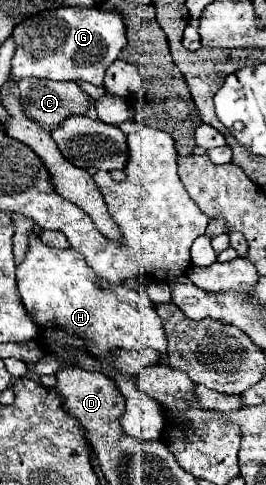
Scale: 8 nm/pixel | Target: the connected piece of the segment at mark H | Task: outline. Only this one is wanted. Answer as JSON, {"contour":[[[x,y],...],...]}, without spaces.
{"contour":[[[33,233],[29,235],[29,253],[25,261],[17,267],[17,283],[19,283],[19,293],[23,299],[23,305],[31,319],[39,327],[39,341],[55,341],[61,343],[63,347],[71,349],[81,349],[87,353],[105,353],[105,351],[115,351],[117,347],[123,349],[157,349],[161,353],[161,359],[167,359],[165,347],[165,335],[163,335],[163,323],[159,315],[153,309],[151,299],[147,293],[127,289],[123,285],[107,285],[107,289],[97,289],[97,277],[93,271],[87,267],[83,255],[79,255],[73,249],[51,249],[45,247]]]}

